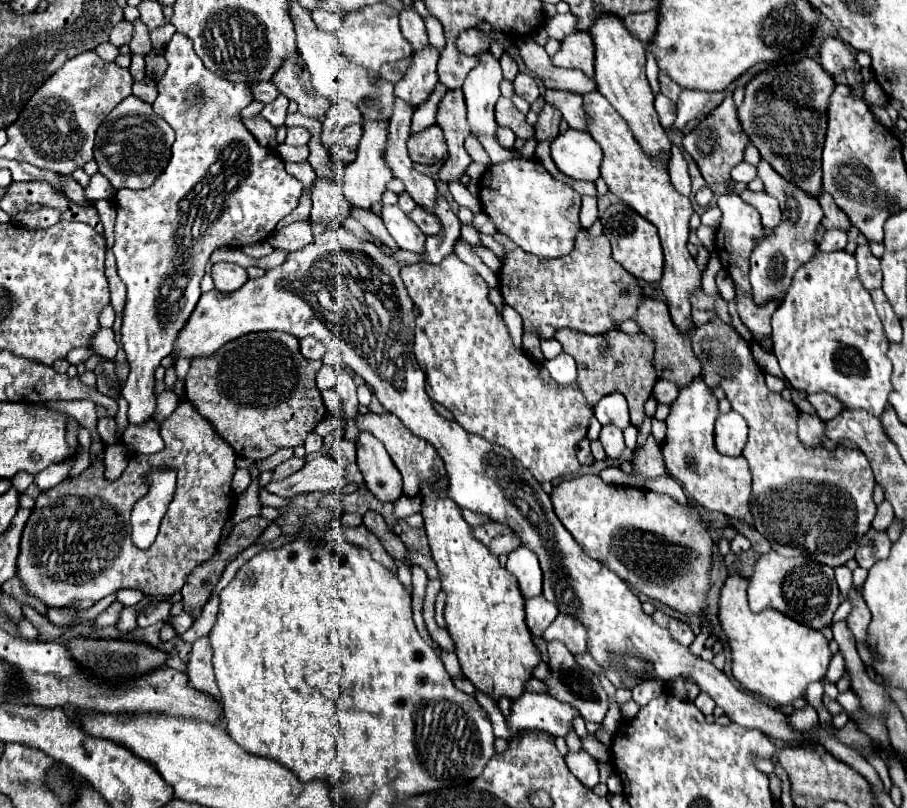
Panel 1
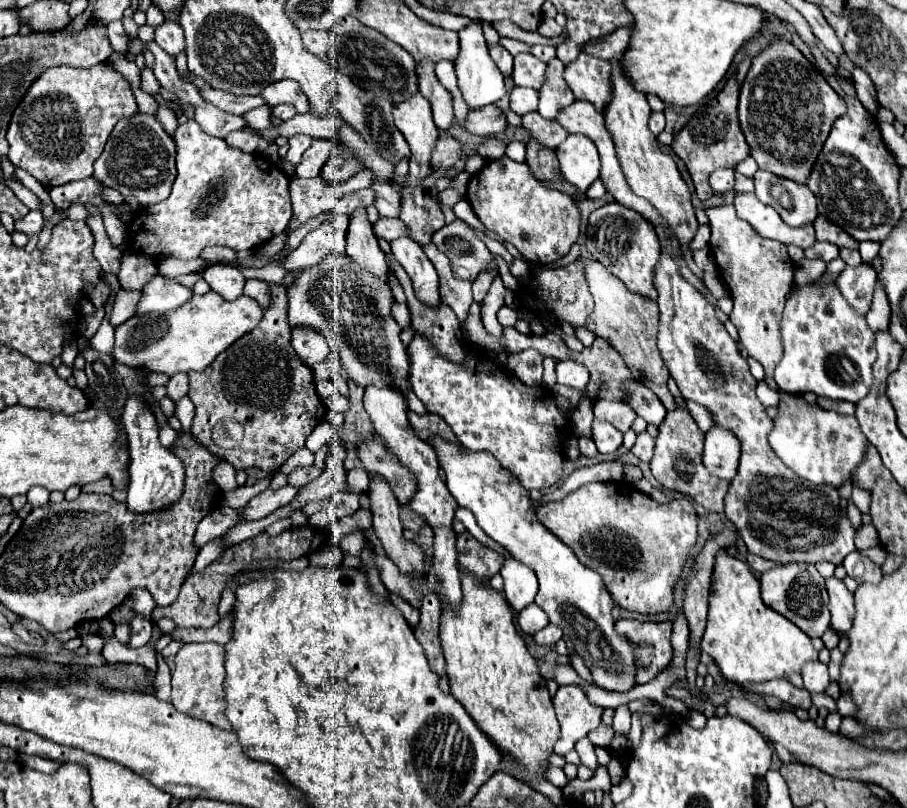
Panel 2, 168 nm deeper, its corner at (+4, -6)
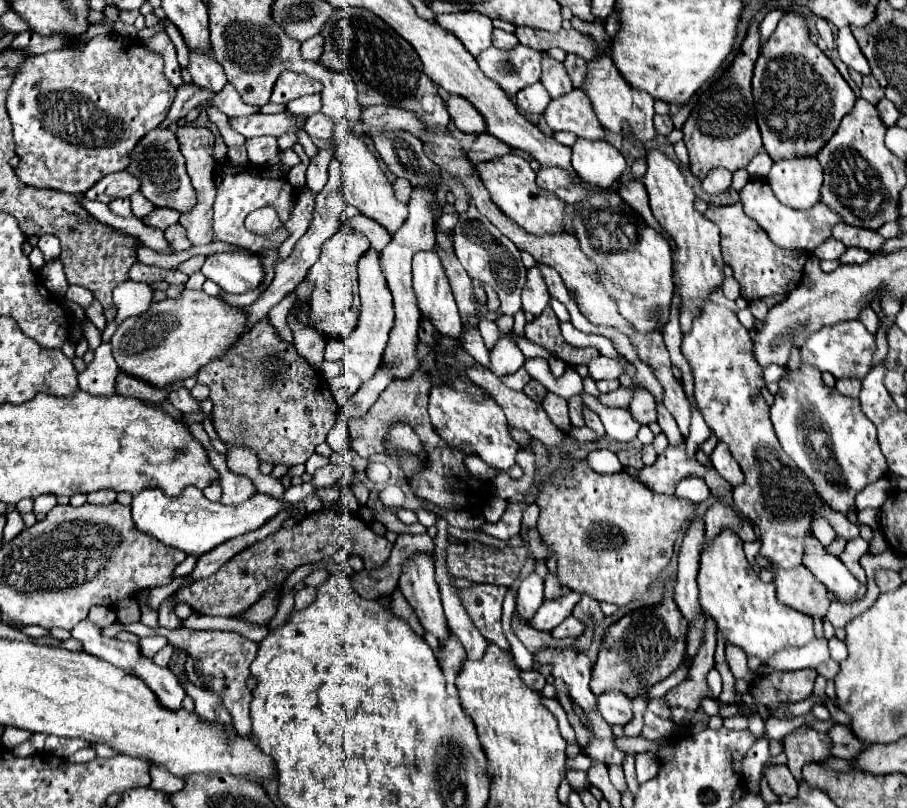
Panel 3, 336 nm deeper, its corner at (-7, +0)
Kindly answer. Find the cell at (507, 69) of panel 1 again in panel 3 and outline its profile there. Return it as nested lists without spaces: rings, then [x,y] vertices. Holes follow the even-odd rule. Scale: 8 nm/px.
[[[493,30],[493,46],[495,48],[515,48],[519,42],[515,38],[515,34],[503,32],[503,30]]]

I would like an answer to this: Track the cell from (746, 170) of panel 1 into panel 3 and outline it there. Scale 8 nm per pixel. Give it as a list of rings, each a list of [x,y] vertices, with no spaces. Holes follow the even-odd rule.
[[[717,168],[715,172],[709,172],[705,180],[701,180],[701,188],[707,194],[721,194],[731,186],[731,172],[723,172]]]

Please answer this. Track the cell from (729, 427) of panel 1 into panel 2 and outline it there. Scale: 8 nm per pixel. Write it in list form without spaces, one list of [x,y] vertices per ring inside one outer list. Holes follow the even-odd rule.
[[[714,426],[706,432],[704,444],[704,466],[710,474],[716,474],[722,480],[732,480],[738,470],[740,460],[740,442],[732,430]]]

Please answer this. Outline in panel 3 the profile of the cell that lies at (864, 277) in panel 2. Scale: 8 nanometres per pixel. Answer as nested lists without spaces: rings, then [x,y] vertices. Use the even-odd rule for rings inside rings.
[[[865,308],[865,310],[861,312],[859,320],[863,322],[863,326],[865,326],[871,334],[875,334],[875,332],[879,330],[879,318],[877,318],[877,314],[875,314],[871,308]]]

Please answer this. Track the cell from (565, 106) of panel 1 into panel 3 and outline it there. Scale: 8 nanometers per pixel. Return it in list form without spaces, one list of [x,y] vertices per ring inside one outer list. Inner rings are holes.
[[[543,54],[541,68],[543,68],[541,84],[551,94],[551,98],[559,98],[559,96],[573,90],[571,80],[567,80],[567,72],[565,72],[565,66],[561,62],[553,60],[549,54]]]

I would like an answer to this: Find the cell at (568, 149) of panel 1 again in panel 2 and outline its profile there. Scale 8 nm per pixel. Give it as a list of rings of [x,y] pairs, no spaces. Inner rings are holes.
[[[570,134],[556,150],[560,160],[562,178],[586,192],[588,186],[600,176],[600,160],[596,146],[582,134]]]

